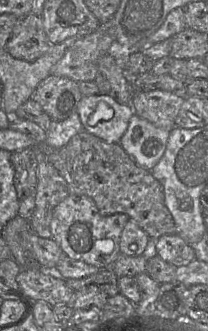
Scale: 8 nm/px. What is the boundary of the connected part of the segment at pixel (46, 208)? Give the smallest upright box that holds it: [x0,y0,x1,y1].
[29,159,70,238]

